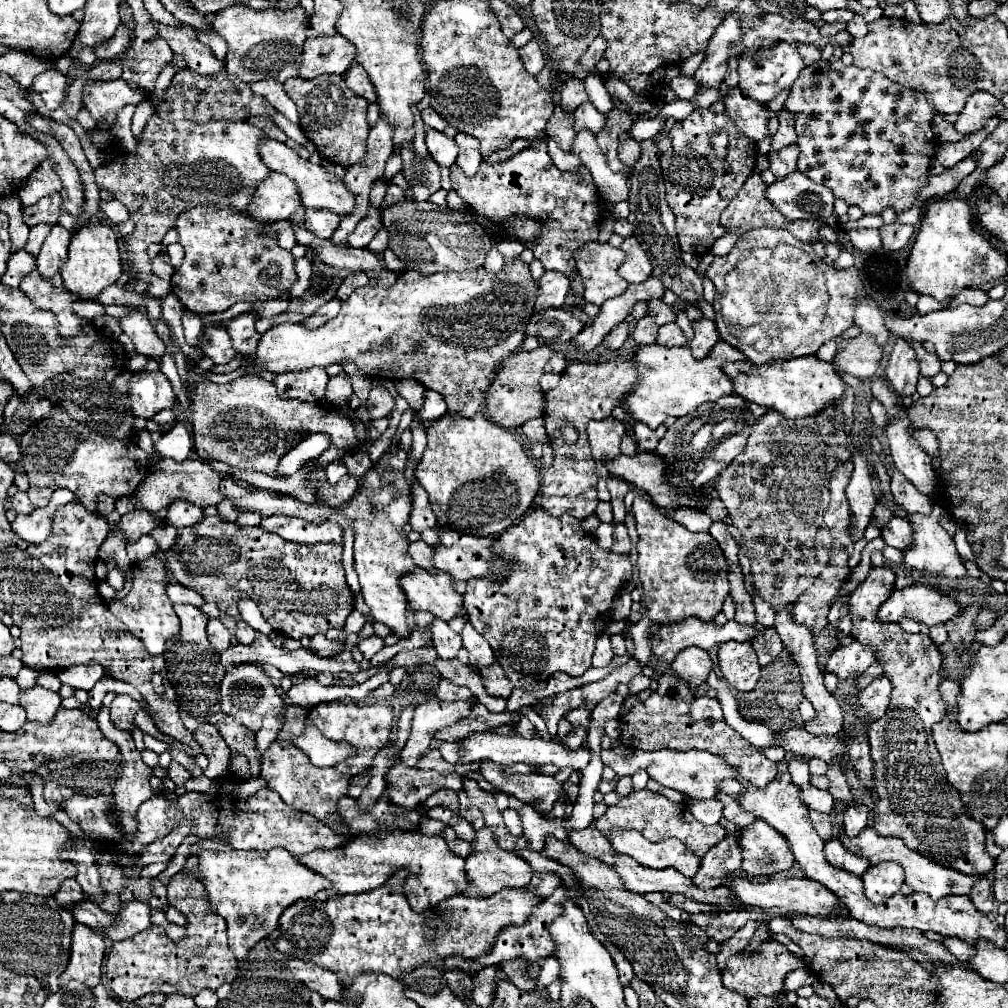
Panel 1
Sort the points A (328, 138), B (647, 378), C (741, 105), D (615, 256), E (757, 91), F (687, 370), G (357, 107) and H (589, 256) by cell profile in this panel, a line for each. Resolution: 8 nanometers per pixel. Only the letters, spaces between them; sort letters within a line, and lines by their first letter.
A G
B F
C
D H
E

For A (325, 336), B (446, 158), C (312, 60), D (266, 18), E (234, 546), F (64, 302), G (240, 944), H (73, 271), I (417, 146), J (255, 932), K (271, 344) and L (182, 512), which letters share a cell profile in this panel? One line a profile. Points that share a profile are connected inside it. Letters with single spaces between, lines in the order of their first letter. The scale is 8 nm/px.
A K
B
C
D
E
F
G J
H
I
L

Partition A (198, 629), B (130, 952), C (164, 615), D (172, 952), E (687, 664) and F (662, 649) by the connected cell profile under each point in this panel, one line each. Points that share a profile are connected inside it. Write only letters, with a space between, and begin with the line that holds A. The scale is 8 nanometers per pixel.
A
B D
C
E
F

